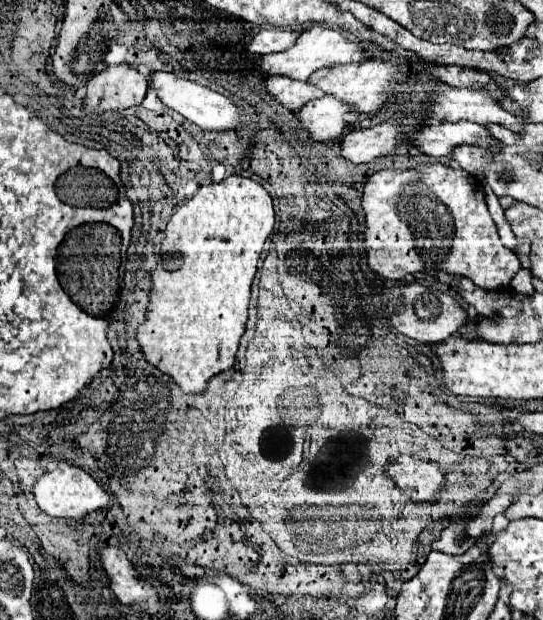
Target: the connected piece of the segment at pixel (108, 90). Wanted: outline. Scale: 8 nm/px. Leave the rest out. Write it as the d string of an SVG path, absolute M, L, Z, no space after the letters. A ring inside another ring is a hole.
M116 64L98 72L88 84L84 110L98 114L104 110L122 110L138 106L148 90L148 78L134 64Z

